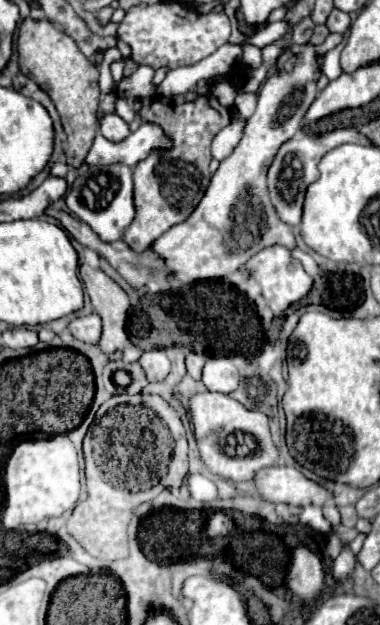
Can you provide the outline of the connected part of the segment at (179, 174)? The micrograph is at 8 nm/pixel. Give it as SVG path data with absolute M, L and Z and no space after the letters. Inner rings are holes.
M156 96L138 100L138 114L142 116L142 120L158 124L168 136L168 140L172 140L172 148L158 148L156 152L150 152L148 158L140 160L136 168L132 168L136 216L132 224L124 230L122 240L134 252L144 252L170 226L186 220L196 208L196 204L202 200L212 178L208 170L208 164L212 160L210 142L220 128L230 124L232 114L228 108L218 106L214 96L198 96L194 102L184 104L164 104Z

